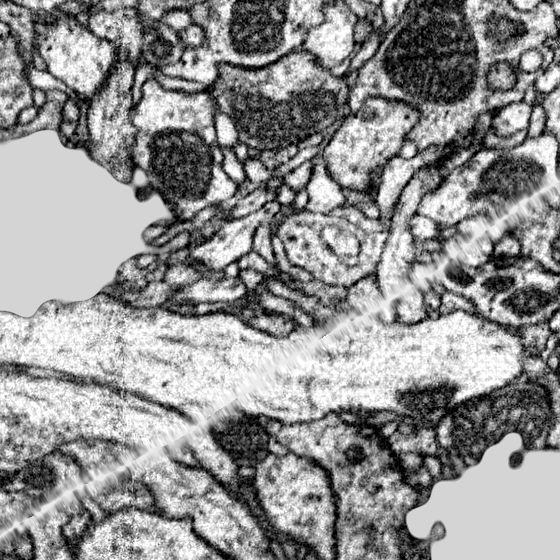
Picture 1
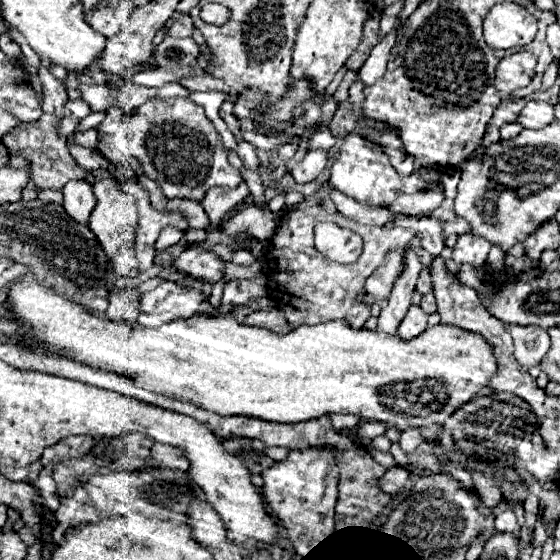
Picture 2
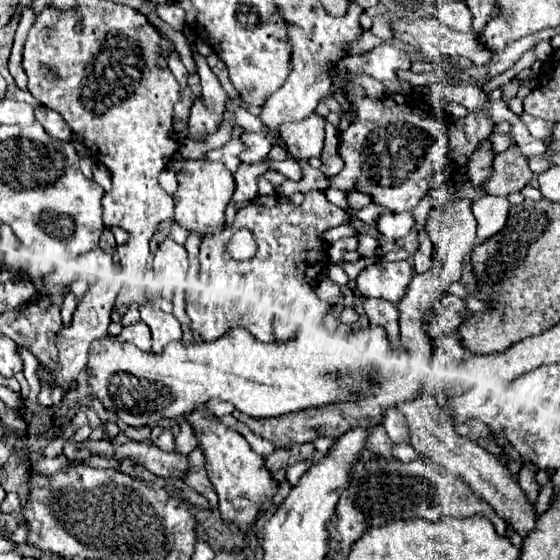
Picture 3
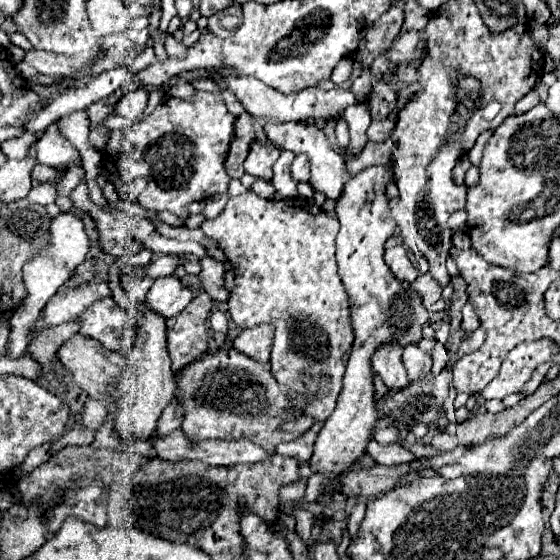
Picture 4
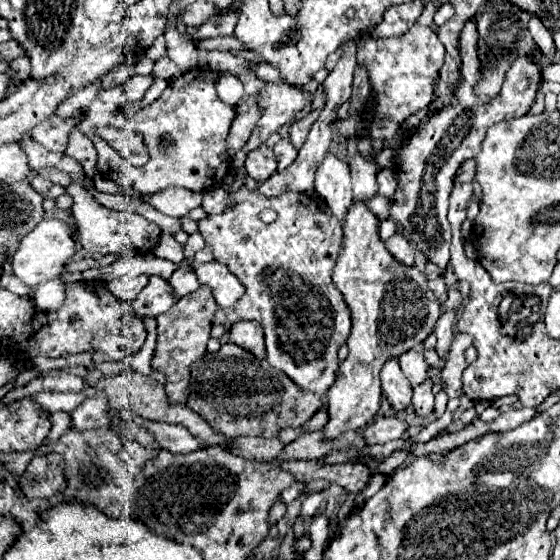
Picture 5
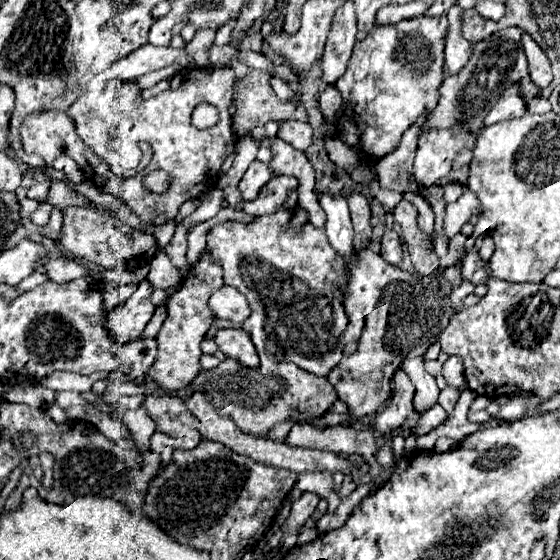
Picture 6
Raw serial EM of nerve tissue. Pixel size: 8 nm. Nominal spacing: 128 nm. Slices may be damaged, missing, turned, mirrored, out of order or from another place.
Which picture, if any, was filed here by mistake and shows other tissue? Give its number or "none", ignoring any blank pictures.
none

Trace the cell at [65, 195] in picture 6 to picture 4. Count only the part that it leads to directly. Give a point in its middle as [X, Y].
[42, 174]

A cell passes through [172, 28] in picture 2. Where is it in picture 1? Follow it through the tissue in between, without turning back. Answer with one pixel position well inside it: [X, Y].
[195, 36]

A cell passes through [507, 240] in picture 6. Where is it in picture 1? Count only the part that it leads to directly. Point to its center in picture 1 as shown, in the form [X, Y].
[522, 177]

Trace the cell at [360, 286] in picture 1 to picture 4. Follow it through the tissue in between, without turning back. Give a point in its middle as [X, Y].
[401, 265]

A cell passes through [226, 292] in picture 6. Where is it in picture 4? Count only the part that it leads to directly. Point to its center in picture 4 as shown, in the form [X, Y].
[213, 274]

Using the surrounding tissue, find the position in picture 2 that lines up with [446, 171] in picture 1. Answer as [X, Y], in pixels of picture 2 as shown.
[451, 168]

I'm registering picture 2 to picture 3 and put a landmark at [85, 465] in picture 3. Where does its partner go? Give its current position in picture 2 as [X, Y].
[467, 467]

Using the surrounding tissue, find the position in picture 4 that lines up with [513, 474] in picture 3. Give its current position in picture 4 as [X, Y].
[41, 485]

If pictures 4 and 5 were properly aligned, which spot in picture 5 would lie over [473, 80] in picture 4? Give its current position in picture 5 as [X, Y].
[475, 89]

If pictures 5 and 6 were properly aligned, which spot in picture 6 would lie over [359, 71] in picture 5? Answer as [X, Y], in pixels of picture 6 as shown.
[351, 77]

